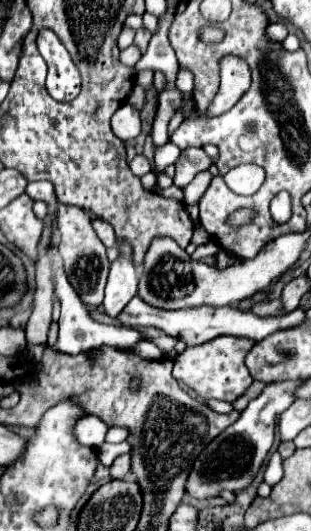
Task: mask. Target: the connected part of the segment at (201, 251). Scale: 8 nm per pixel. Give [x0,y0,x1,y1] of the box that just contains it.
[191,240,219,260]

